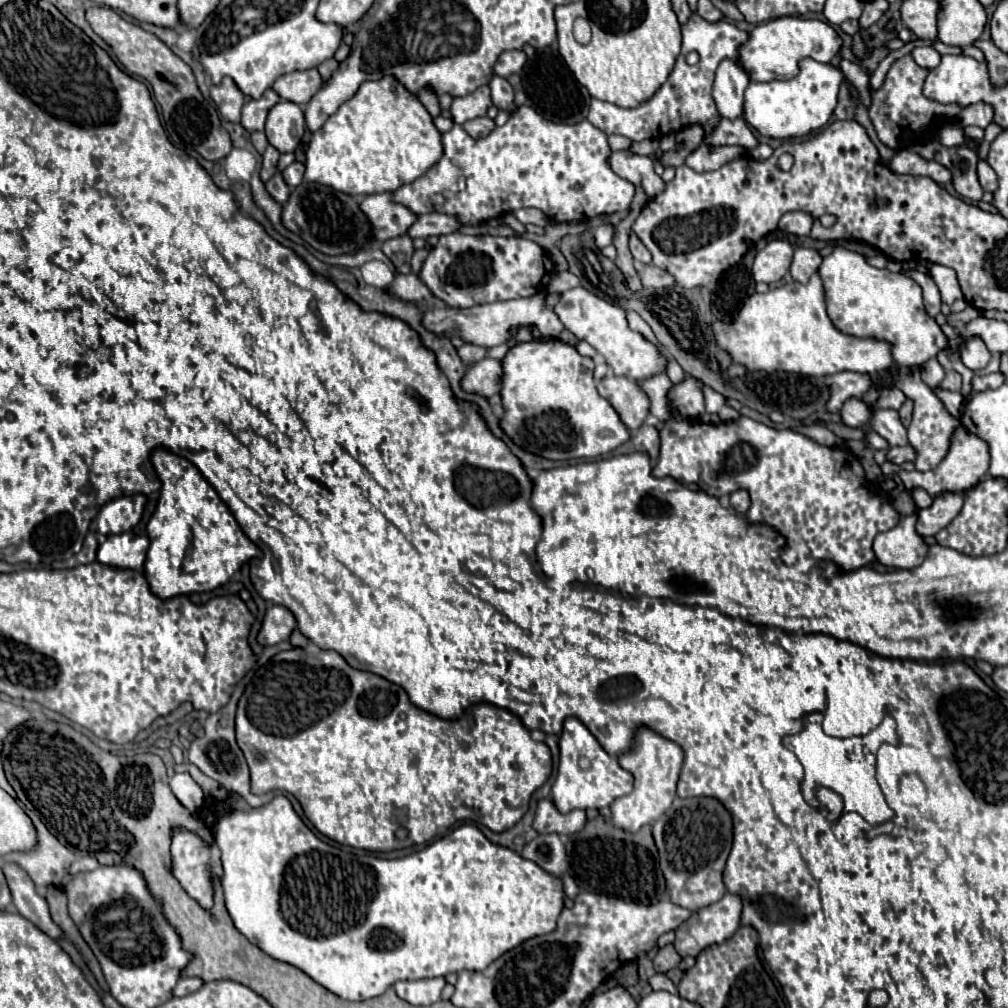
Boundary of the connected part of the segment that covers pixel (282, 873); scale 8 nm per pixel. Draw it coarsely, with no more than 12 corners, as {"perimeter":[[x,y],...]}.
{"perimeter":[[279,794],[215,824],[237,930],[343,1000],[485,970],[563,884],[475,824],[409,856]]}

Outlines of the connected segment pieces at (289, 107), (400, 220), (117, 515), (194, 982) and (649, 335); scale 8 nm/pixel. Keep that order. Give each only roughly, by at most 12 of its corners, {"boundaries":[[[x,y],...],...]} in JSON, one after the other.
{"boundaries":[[[279,100],[269,110],[265,134],[281,154],[305,134],[303,110]],[[391,192],[365,196],[361,208],[377,242],[403,236],[417,220]],[[145,496],[107,502],[97,514],[101,534],[131,530],[143,514]],[[181,978],[175,996],[191,994],[203,986],[201,978]],[[633,310],[627,312],[629,326],[641,332],[647,340],[655,342],[655,334],[647,322]]]}

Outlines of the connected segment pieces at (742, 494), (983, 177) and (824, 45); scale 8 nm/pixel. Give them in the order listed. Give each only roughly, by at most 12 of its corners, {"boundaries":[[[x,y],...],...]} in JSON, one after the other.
{"boundaries":[[[735,490],[729,506],[737,514],[747,514],[751,500],[747,490]],[[985,160],[977,174],[985,192],[997,190],[997,174]],[[783,16],[739,46],[751,80],[789,80],[799,60],[831,62],[841,38],[827,22]]]}

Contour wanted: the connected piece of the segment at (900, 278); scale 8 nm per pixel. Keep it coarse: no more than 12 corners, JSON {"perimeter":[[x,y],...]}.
{"perimeter":[[859,252],[823,258],[827,314],[887,340],[897,366],[947,346],[911,278]]}

